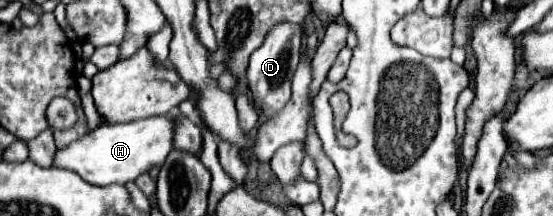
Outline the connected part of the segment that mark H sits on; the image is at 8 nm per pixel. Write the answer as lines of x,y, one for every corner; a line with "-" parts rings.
176,113
154,115
130,123
100,125
80,141
74,141
66,149
56,151
56,167
76,171
84,181
92,185
126,185
128,181
134,181
138,175
148,173
154,165
164,163
168,153
174,149
174,119

